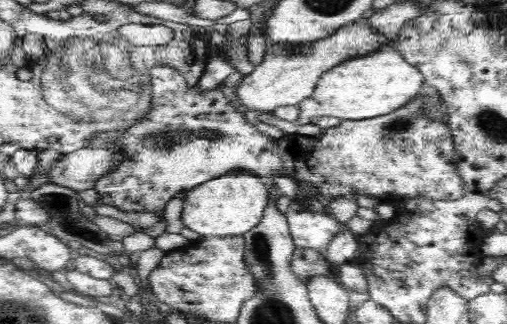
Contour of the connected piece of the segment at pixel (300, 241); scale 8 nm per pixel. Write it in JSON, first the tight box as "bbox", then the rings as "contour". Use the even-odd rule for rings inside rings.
{"bbox":[286,205,348,250],"contour":[[[298,205],[286,213],[294,244],[300,249],[324,250],[325,246],[342,230],[348,230],[329,210],[315,212],[307,205]]]}

